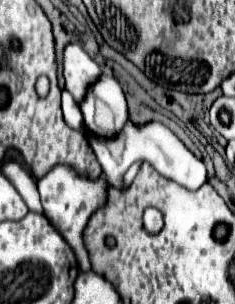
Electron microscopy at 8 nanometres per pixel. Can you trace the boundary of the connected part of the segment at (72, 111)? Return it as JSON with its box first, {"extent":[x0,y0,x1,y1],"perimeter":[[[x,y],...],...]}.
{"extent":[63,90,83,128],"perimeter":[[[63,90],[63,114],[65,114],[65,122],[71,128],[83,128],[83,116],[79,112],[79,104],[65,90]]]}

